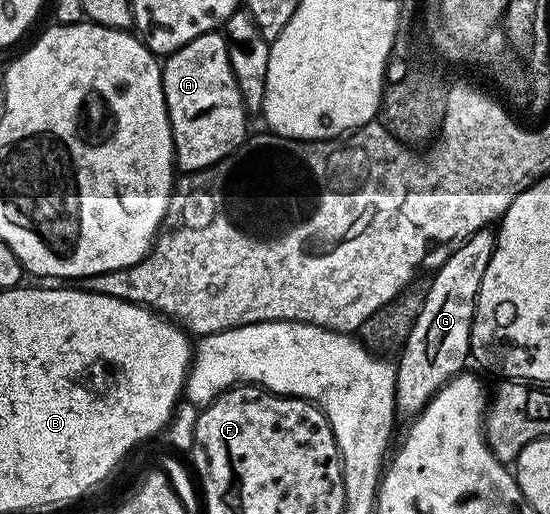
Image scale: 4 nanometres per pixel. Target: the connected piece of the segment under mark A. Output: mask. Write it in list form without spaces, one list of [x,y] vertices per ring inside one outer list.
[[[223,31],[207,32],[172,52],[163,61],[160,69],[162,90],[168,107],[168,117],[172,127],[172,145],[176,151],[176,168],[181,173],[201,172],[204,168],[225,160],[231,152],[244,143],[248,132],[250,113],[244,108],[234,70],[230,70],[228,42]]]

